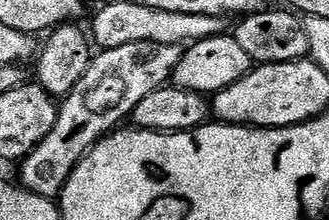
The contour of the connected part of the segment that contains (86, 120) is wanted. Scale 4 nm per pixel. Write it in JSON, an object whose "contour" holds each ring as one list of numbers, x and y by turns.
{"contour":[[143,42,124,44,119,48,100,49,92,57,85,76,62,99,57,124,53,132,22,159,18,181,24,190,31,190,42,198,58,199,65,188,73,168,86,154,120,125,130,119,133,108,157,88,168,85,174,79,175,69,183,55,183,46]]}

